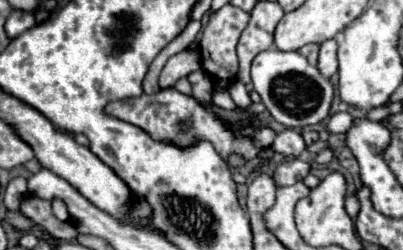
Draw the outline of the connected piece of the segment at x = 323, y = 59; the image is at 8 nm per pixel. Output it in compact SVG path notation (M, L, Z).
M326 40L320 46L320 58L318 58L318 70L330 78L338 70L338 44L336 40Z

